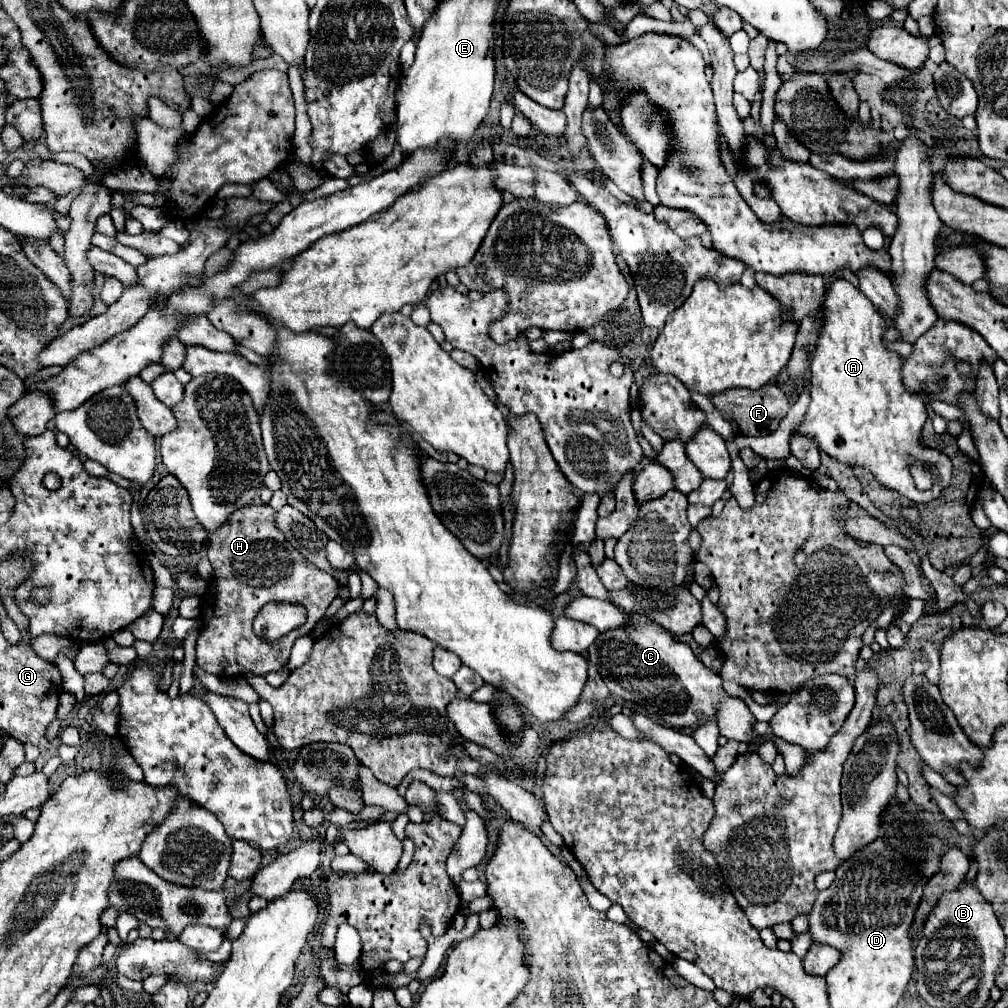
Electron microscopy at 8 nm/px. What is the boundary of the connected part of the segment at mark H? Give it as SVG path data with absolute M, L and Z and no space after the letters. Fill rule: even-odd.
M251 504L241 508L211 536L207 558L213 564L213 578L201 596L201 634L197 638L195 666L215 676L237 676L239 672L267 674L287 668L293 642L299 632L311 632L325 616L327 606L339 592L339 584L327 572L313 566L285 536L273 526L275 510ZM269 602L299 604L307 610L303 628L293 630L277 642L263 642L253 634L251 622Z

